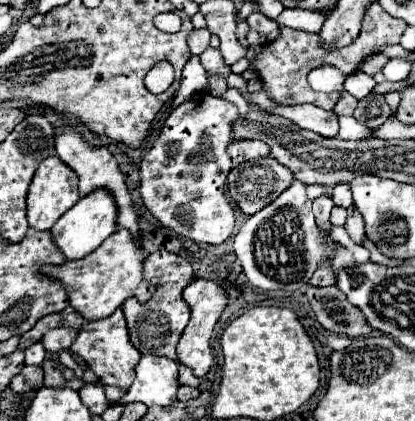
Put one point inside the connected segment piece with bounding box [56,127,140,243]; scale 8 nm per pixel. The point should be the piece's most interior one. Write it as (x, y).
(96, 168)

